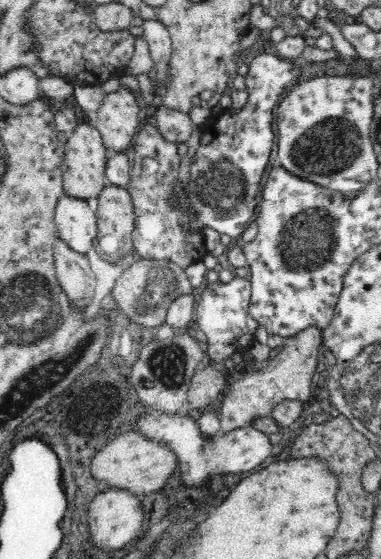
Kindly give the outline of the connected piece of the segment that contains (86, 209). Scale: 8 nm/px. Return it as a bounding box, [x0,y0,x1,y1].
[56,194,97,254]

